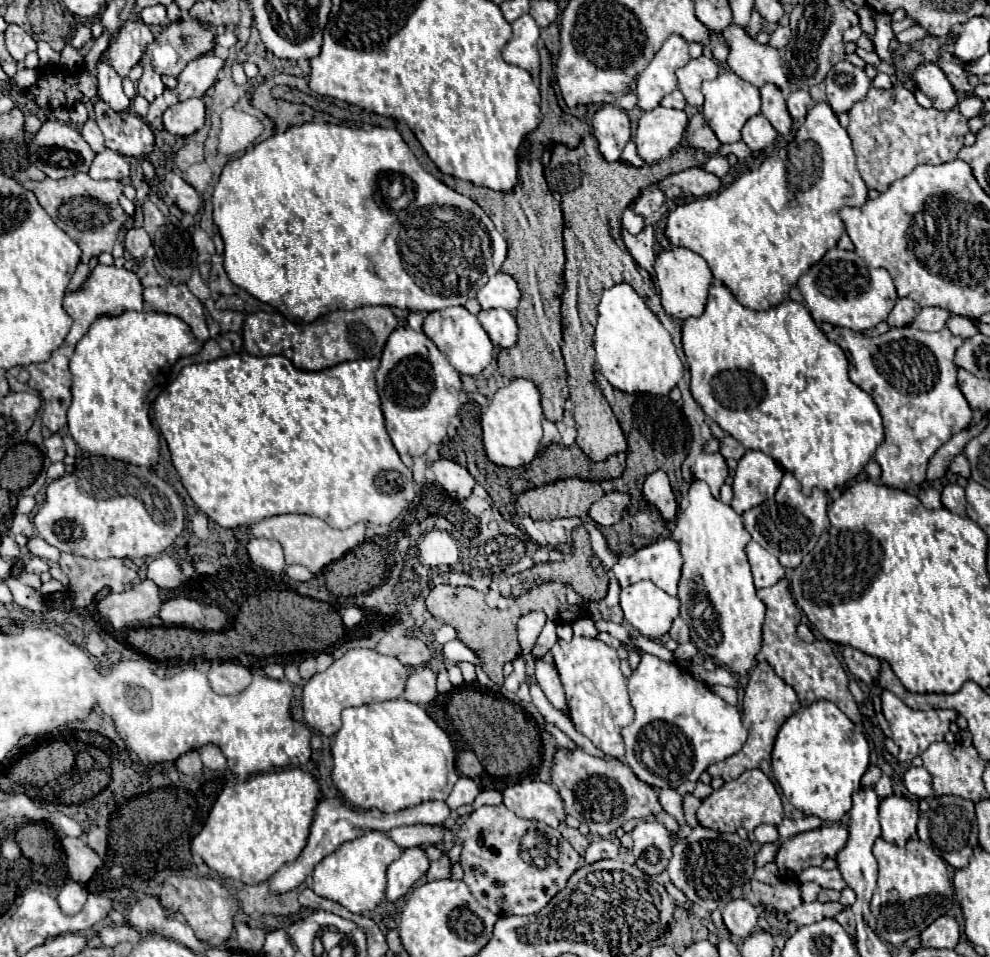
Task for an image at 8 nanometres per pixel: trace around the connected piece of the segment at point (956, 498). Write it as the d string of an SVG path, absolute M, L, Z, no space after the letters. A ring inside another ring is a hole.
M948 484L942 490L942 504L954 512L954 514L964 514L966 510L966 496L964 496L964 488L960 488L958 484Z

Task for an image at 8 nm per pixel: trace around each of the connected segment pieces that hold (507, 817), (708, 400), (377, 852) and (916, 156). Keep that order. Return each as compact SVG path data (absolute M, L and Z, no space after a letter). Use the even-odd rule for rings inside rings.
M504 804L482 806L470 814L458 832L464 844L460 862L464 868L464 882L470 886L474 898L500 916L530 916L538 914L568 882L568 878L584 864L580 854L562 838L562 834L548 824L536 820L522 820Z
M714 280L712 286L710 286L710 294L708 294L708 304L706 304L706 310L702 316L698 318L686 318L682 322L682 346L684 346L684 354L686 354L686 360L688 360L688 368L690 368L690 374L692 374L692 380L690 380L690 392L694 396L694 400L698 402L698 406L704 410L706 416L710 416L714 422L718 422L718 426L728 432L730 436L734 436L736 440L740 440L748 450L760 450L768 456L772 456L784 470L792 472L798 482L802 484L802 492L804 494L810 494L812 488L820 488L824 492L830 492L834 490L836 486L842 486L846 484L848 480L852 480L866 464L868 460L874 456L874 450L876 446L882 442L884 438L884 430L882 430L882 418L880 418L880 412L878 412L878 406L874 404L874 400L862 390L858 388L850 378L848 378L848 358L844 354L844 350L830 342L826 338L826 334L818 328L818 324L812 320L810 312L806 310L804 304L800 302L794 302L794 300L784 300L776 306L772 306L770 310L766 312L754 312L746 306L742 306L734 294L720 282L720 280ZM730 366L746 366L746 370L730 370Z
M370 832L362 838L346 842L346 846L342 846L338 852L328 854L312 872L312 890L322 898L342 904L350 912L370 912L382 902L386 890L386 870L400 858L400 854L402 848L386 832Z
M894 86L890 90L870 88L868 96L852 106L848 112L848 134L852 138L856 166L868 188L886 192L892 182L910 174L918 164L942 164L958 156L964 146L968 120L958 108L940 112L936 108L922 108L912 90Z

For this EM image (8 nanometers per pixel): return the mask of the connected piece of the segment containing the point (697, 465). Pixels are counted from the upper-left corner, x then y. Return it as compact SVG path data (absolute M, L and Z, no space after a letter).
M702 450L694 464L690 466L692 480L702 480L710 486L710 492L714 498L720 498L720 486L728 478L728 466L720 452L706 452Z

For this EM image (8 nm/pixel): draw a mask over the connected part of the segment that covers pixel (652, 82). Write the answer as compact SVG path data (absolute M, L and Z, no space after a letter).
M672 34L656 52L652 62L638 74L636 82L636 96L638 108L648 112L660 104L660 100L678 88L676 68L684 66L690 60L688 56L688 42Z

